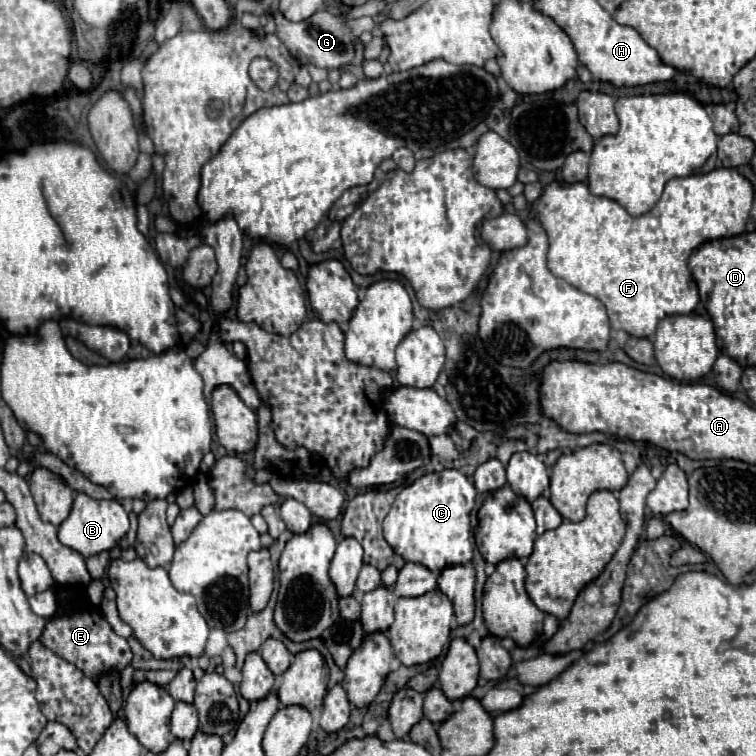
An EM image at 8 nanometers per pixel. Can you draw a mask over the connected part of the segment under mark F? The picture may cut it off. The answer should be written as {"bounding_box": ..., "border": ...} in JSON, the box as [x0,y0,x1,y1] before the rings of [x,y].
{"bounding_box":[536,167,754,337],"border":[[[720,167],[706,175],[670,179],[654,209],[640,217],[628,215],[626,209],[612,199],[592,195],[586,183],[568,185],[564,181],[554,181],[544,189],[536,201],[536,211],[550,241],[548,269],[582,293],[600,299],[608,311],[612,329],[622,329],[632,337],[652,337],[656,325],[666,315],[686,315],[698,305],[698,289],[686,265],[690,253],[706,241],[744,233],[752,201],[754,191],[750,181],[736,169]]]}

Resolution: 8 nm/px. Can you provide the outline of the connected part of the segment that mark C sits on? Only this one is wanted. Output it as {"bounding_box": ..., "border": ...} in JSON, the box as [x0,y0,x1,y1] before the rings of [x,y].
{"bounding_box":[382,469,476,573],"border":[[[458,469],[424,475],[396,495],[382,525],[384,539],[404,561],[424,565],[434,573],[452,565],[464,565],[472,561],[470,511],[474,497],[476,489],[472,481]]]}

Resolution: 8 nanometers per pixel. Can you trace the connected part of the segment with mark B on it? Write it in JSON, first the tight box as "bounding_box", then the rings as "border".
{"bounding_box":[58,493,130,559],"border":[[[78,493],[68,519],[58,527],[58,539],[62,545],[78,551],[82,557],[88,559],[102,551],[114,549],[118,541],[128,533],[128,529],[130,529],[128,513],[122,509],[122,505],[116,499],[96,501],[84,493]]]}

